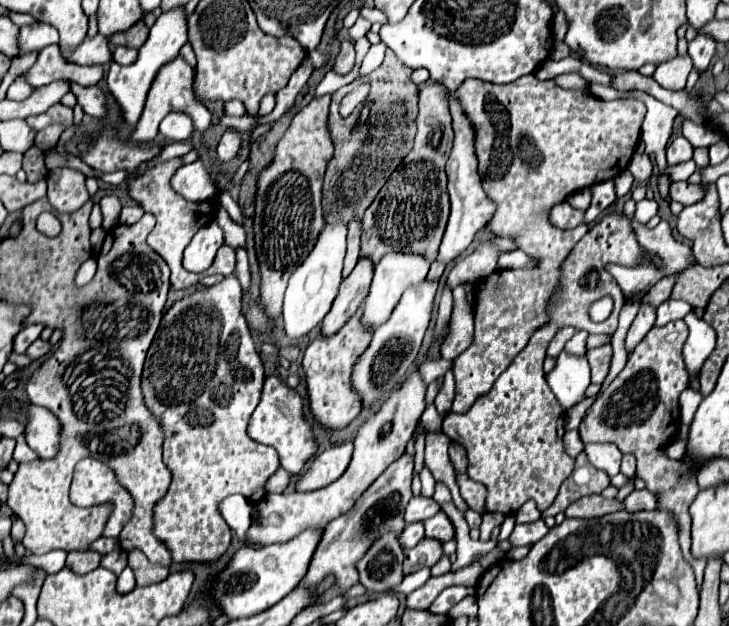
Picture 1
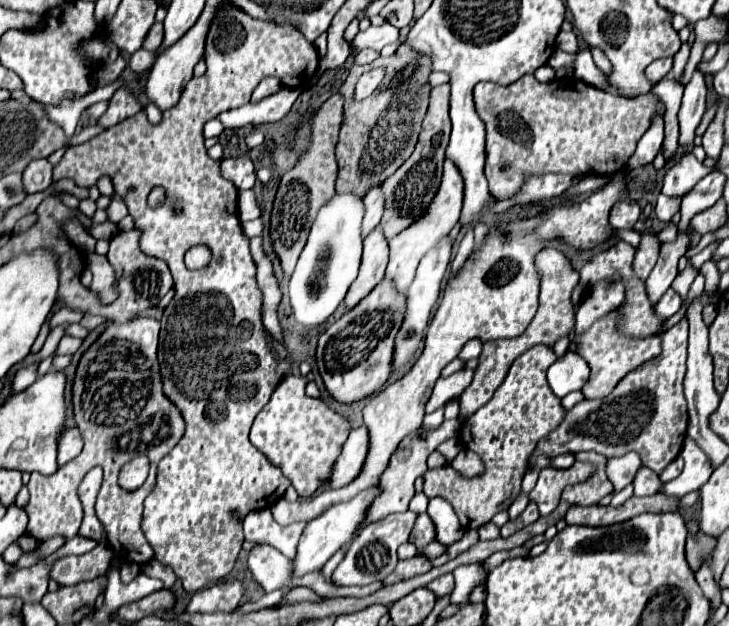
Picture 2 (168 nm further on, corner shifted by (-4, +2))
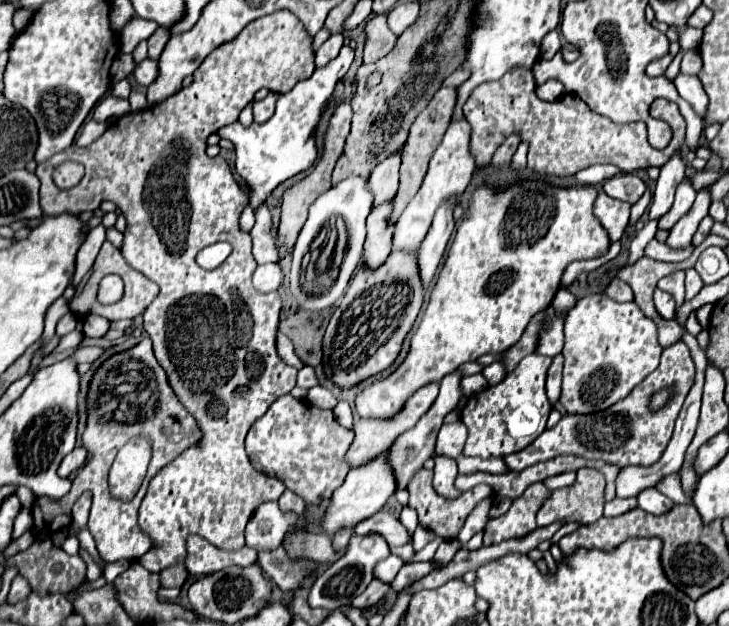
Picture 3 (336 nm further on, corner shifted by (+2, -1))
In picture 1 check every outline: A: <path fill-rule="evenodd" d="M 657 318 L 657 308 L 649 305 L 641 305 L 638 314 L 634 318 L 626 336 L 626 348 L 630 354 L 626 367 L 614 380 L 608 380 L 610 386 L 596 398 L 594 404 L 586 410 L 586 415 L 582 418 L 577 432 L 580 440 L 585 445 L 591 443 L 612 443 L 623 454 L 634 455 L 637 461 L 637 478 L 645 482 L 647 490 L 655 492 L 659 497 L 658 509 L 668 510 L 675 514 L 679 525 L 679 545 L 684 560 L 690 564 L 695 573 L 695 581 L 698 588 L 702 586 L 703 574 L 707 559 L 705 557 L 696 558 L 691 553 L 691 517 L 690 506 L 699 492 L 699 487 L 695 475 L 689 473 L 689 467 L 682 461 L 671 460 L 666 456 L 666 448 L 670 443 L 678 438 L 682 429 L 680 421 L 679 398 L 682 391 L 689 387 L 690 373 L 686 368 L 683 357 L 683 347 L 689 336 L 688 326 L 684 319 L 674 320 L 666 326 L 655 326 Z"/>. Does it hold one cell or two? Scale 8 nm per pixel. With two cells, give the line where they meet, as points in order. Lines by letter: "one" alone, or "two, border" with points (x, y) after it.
A: two, border (654, 324), (632, 349), (630, 354)

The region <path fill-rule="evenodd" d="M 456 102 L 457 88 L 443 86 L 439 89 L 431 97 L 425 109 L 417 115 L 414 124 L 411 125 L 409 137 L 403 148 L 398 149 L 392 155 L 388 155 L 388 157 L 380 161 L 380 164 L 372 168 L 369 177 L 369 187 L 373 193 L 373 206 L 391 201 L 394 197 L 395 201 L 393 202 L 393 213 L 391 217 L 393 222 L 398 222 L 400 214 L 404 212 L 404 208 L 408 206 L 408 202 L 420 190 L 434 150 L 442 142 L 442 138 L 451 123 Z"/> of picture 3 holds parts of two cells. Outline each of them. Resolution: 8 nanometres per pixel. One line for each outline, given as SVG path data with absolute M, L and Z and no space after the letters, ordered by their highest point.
M443 86L431 97L428 105L417 115L414 124L411 125L409 137L406 140L406 144L403 145L402 162L399 170L399 189L394 196L395 201L393 202L393 213L391 217L393 222L398 222L400 214L404 212L404 208L408 206L408 202L420 190L434 150L442 142L442 138L451 123L456 102L457 88Z
M403 148L388 155L380 164L372 168L369 187L373 193L373 206L391 201L399 189L399 170Z

